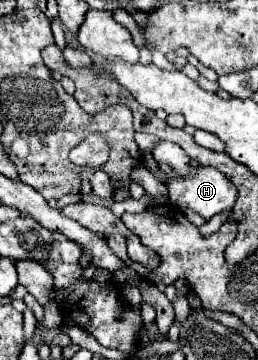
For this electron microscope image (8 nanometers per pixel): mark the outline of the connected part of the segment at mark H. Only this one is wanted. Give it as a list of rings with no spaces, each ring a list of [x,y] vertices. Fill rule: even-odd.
[[[197,166],[189,176],[165,182],[171,204],[189,206],[205,220],[233,208],[237,188],[217,168]]]

